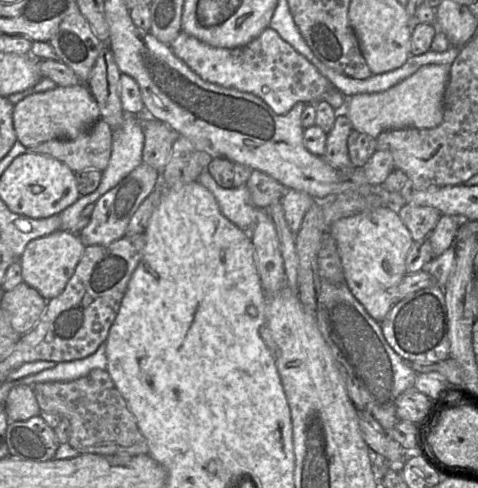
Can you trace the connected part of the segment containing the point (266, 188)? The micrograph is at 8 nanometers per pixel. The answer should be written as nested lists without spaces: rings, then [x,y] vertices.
[[[252,170],[247,182],[252,203],[260,209],[268,209],[281,201],[287,189],[268,174]]]

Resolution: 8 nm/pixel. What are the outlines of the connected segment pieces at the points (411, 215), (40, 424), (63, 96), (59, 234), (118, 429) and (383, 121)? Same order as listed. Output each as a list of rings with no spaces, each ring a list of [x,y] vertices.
[[[405,204],[396,208],[414,242],[421,241],[436,227],[441,213],[431,206]]]
[[[40,415],[25,421],[10,421],[4,442],[7,444],[9,456],[36,462],[53,459],[60,445],[54,428]]]
[[[85,83],[56,86],[45,92],[31,94],[15,104],[13,109],[17,140],[27,148],[53,139],[74,140],[100,118],[98,103]]]
[[[58,230],[30,241],[20,257],[23,282],[50,300],[62,293],[78,265],[85,245],[72,231]]]
[[[94,369],[88,375],[68,382],[37,383],[31,388],[40,411],[58,414],[69,420],[68,443],[79,454],[139,455],[148,453],[147,441],[106,369]]]
[[[430,64],[392,88],[372,94],[357,94],[347,98],[341,112],[349,118],[353,129],[377,138],[382,132],[393,129],[432,129],[443,121],[443,98],[449,82],[451,66]]]

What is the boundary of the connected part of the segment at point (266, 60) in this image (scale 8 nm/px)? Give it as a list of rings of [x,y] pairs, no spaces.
[[[270,26],[248,44],[235,48],[211,46],[183,30],[170,47],[203,80],[254,94],[278,115],[285,115],[299,102],[315,104],[332,88],[329,80]]]

